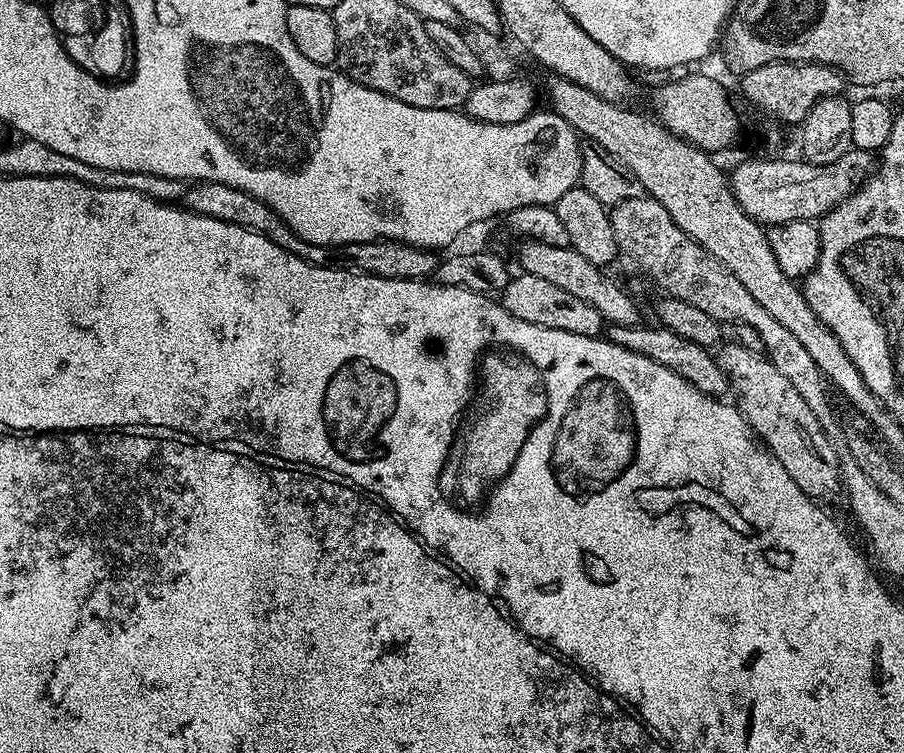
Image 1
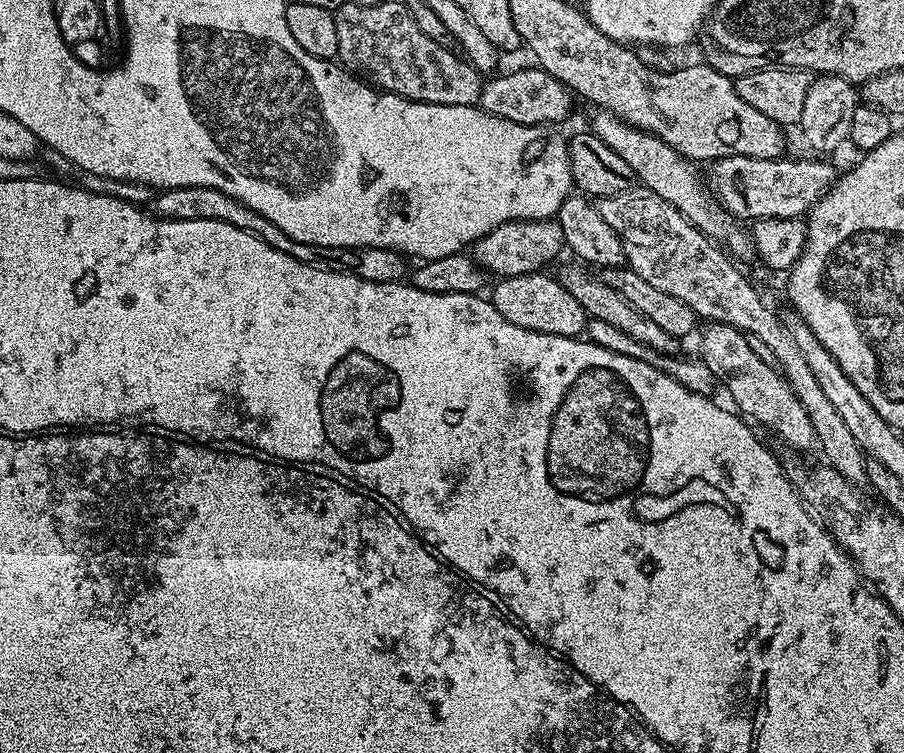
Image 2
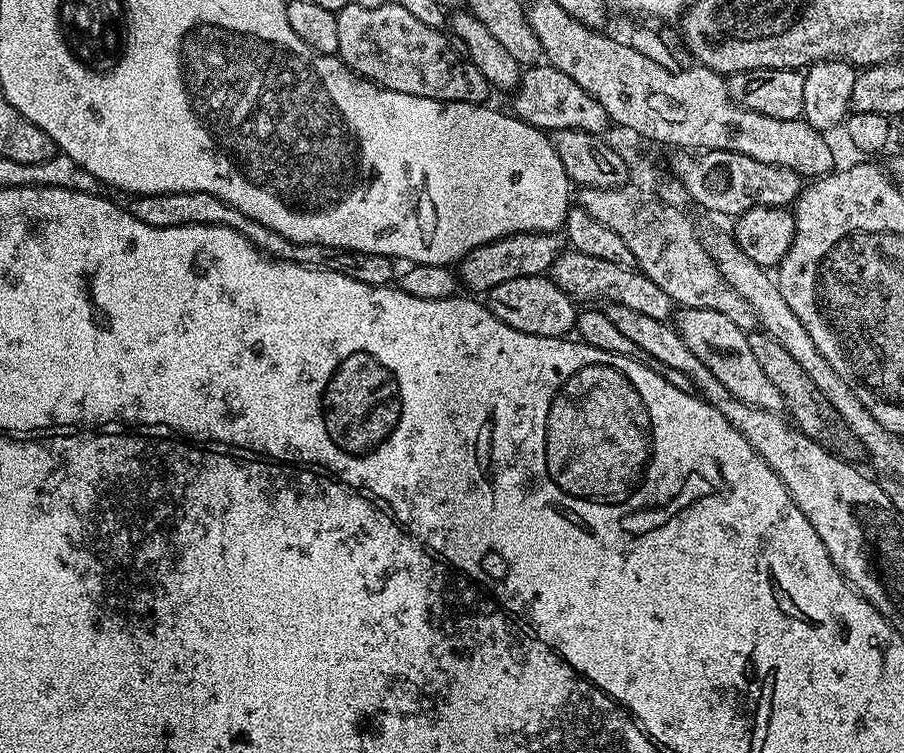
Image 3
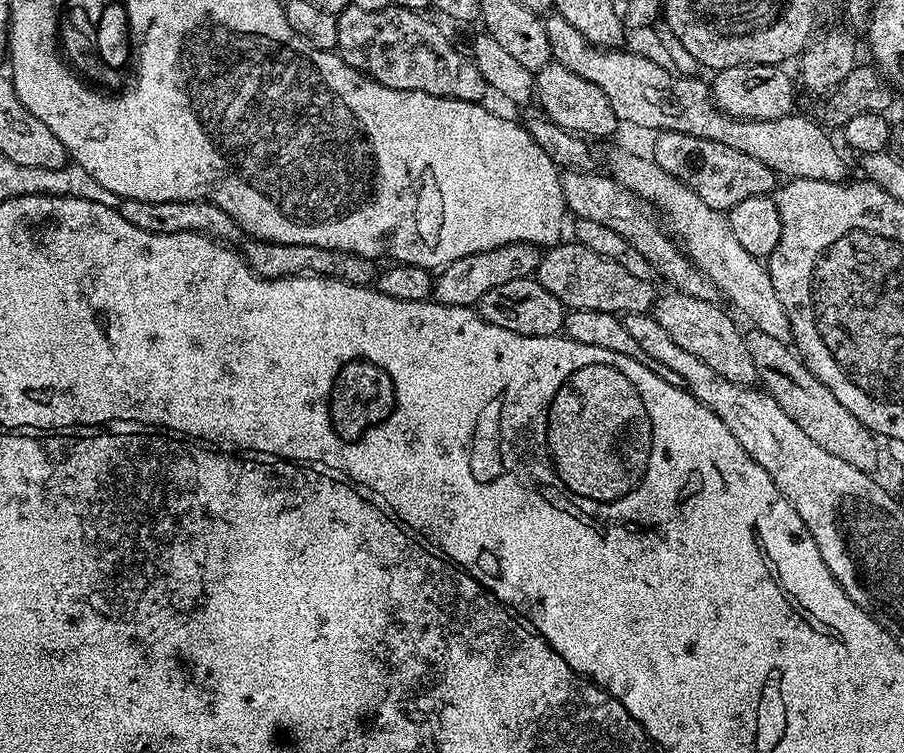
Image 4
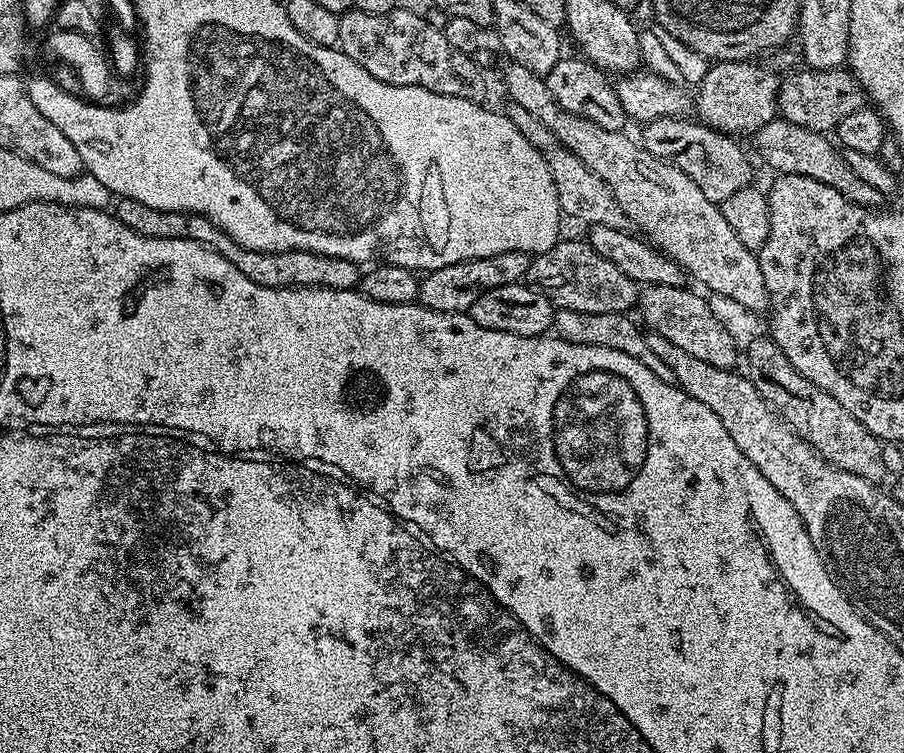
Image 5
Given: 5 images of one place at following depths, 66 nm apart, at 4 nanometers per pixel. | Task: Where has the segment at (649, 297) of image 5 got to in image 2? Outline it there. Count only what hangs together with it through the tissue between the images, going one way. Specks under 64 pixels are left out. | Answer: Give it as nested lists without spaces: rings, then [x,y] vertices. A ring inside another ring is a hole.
[[[715,322],[709,323],[705,328],[708,329],[700,340],[699,359],[715,374],[722,388],[732,395],[733,402],[741,408],[739,411],[749,421],[757,420],[762,427],[769,428],[782,443],[789,444],[800,452],[813,447],[816,444],[816,435],[814,426],[810,426],[810,414],[806,414],[802,402],[798,402],[794,390],[783,375],[750,350],[745,333],[729,324]]]

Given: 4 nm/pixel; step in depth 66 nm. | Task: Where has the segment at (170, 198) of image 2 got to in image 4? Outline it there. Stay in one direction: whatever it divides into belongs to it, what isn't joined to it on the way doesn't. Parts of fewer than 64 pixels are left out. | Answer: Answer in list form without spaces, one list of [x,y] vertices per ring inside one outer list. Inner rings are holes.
[[[121,200],[119,209],[122,218],[130,222],[130,226],[138,226],[138,230],[146,230],[150,234],[182,234],[183,232],[200,232],[204,236],[209,236],[212,240],[219,240],[222,244],[227,244],[229,248],[235,248],[240,253],[240,257],[248,263],[262,278],[267,280],[277,280],[278,278],[290,278],[291,276],[325,276],[341,280],[347,284],[357,284],[363,288],[375,285],[378,275],[377,261],[359,256],[346,250],[330,250],[322,246],[302,246],[301,244],[283,244],[282,242],[270,242],[269,240],[259,240],[248,233],[243,232],[216,204],[208,200],[183,200],[182,202],[142,202],[141,200]]]

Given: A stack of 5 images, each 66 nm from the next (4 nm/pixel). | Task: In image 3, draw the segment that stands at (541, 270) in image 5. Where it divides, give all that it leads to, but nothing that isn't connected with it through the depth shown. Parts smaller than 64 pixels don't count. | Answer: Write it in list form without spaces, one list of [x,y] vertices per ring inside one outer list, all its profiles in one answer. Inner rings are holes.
[[[565,250],[552,263],[550,278],[573,302],[604,300],[605,305],[630,306],[630,310],[638,310],[638,314],[646,314],[650,318],[671,321],[674,316],[670,294],[650,282],[650,278],[646,278],[646,274],[635,267],[614,266],[614,262],[590,258],[590,254]]]

